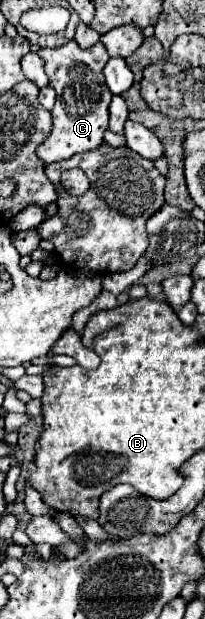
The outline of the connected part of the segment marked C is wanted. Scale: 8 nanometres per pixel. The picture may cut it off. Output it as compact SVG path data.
M69 41L59 47L39 49L41 59L45 61L45 71L49 75L49 85L57 91L57 101L51 111L53 129L49 137L37 147L37 157L49 165L55 161L69 159L75 153L95 149L103 143L103 133L109 123L109 103L113 93L105 87L103 67L109 59L105 45L97 43L89 49L81 49L77 41Z

